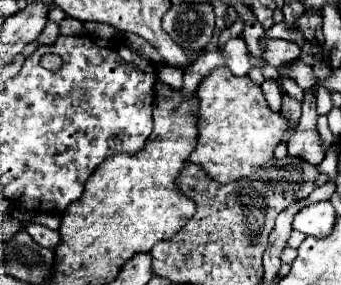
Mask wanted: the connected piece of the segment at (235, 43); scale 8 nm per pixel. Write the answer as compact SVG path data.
M241 37L229 39L223 47L223 55L225 55L225 65L233 71L233 75L247 75L249 73L251 57L249 57L249 49Z

